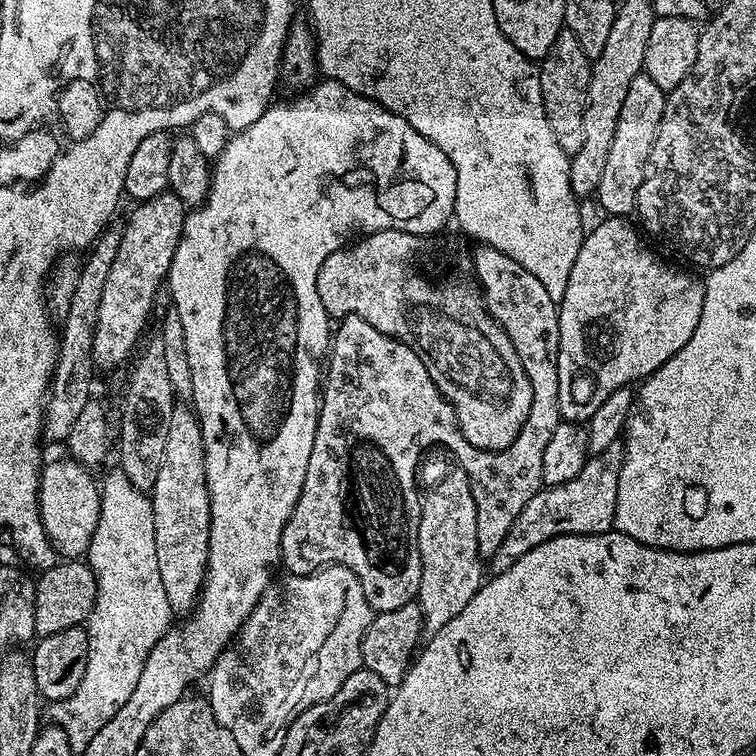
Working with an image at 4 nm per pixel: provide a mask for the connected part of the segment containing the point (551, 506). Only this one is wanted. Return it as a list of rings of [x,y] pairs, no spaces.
[[[620,440],[610,442],[606,450],[589,455],[586,466],[578,474],[578,478],[570,478],[570,482],[553,484],[541,488],[522,514],[514,518],[514,526],[506,530],[506,538],[502,546],[494,550],[490,557],[493,573],[510,570],[522,554],[530,554],[534,546],[542,546],[542,542],[550,542],[555,536],[597,536],[603,532],[613,531],[616,523],[616,503],[618,502],[618,474],[624,461],[624,446]]]

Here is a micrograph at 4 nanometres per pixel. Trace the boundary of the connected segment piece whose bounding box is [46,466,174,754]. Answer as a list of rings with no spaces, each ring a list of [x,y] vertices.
[[[118,466],[105,474],[99,481],[101,510],[98,514],[97,526],[90,538],[86,551],[86,563],[96,575],[96,601],[86,621],[88,630],[88,653],[86,654],[86,674],[82,674],[82,682],[78,682],[78,690],[65,700],[53,700],[47,705],[48,716],[55,727],[66,734],[73,753],[86,750],[90,738],[126,706],[126,698],[134,691],[134,685],[142,675],[142,666],[146,666],[146,658],[150,650],[168,633],[173,623],[174,613],[166,598],[166,590],[162,587],[162,574],[158,574],[158,550],[154,550],[154,510],[149,493],[139,492],[126,478],[126,474]]]

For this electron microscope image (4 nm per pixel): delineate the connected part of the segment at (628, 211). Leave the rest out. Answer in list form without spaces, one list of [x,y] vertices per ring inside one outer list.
[[[641,74],[630,82],[626,102],[622,102],[622,114],[618,114],[618,130],[614,130],[614,142],[606,157],[606,167],[602,170],[602,182],[598,182],[594,196],[600,199],[607,215],[612,218],[628,218],[636,211],[638,190],[644,181],[650,150],[662,122],[666,94],[647,74]]]

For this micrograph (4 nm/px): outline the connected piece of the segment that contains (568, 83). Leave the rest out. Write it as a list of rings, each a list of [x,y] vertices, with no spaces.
[[[561,28],[558,38],[554,38],[554,46],[550,46],[544,59],[539,61],[538,75],[542,86],[544,117],[546,122],[550,122],[554,142],[558,142],[558,146],[562,146],[562,150],[569,154],[576,152],[578,146],[582,146],[582,137],[586,134],[584,115],[591,73],[592,61],[586,58],[578,38],[574,38],[568,28]]]

